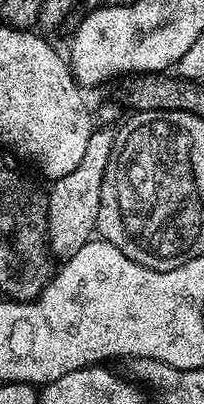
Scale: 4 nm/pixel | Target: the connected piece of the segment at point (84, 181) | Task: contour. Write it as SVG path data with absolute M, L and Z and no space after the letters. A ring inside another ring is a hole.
M104 125L93 130L86 153L82 153L82 161L66 173L66 177L55 180L47 192L48 197L48 245L51 254L63 261L82 245L86 245L97 234L98 205L102 201L102 177L106 177L106 165L110 165L110 153L116 144L116 131Z

